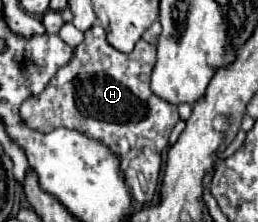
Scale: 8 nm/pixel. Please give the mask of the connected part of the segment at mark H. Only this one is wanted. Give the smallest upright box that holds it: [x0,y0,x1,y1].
[19,24,179,204]

